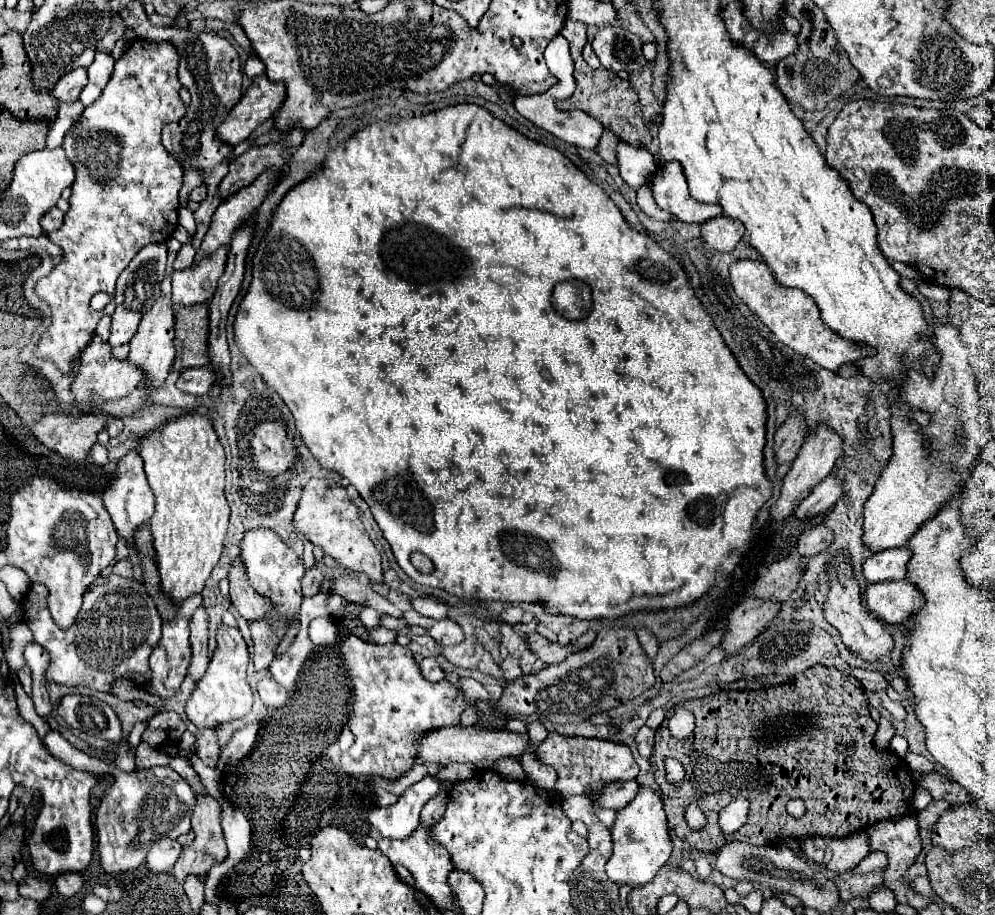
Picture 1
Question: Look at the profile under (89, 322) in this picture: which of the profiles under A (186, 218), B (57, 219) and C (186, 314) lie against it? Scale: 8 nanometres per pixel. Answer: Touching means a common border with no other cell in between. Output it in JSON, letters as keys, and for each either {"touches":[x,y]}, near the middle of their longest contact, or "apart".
{"A":{"touches":[177,215]},"B":{"touches":[60,227]},"C":"apart"}

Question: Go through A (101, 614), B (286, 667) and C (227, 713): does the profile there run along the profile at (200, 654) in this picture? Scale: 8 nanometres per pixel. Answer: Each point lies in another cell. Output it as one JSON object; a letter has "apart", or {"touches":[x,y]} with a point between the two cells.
{"A":"apart","B":"apart","C":{"touches":[206,667]}}

